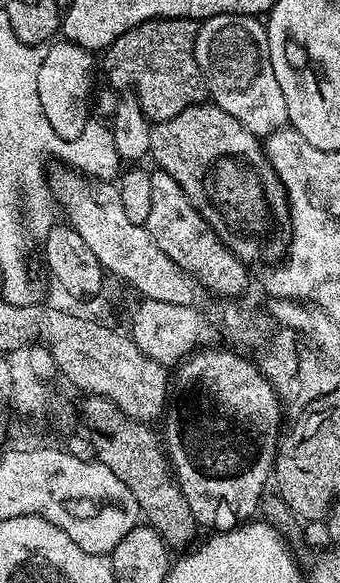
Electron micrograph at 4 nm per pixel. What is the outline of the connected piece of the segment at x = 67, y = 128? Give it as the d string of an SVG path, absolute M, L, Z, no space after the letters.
M63 38L53 41L44 52L42 67L38 70L38 98L41 99L42 110L50 126L63 140L78 139L85 122L90 118L88 104L94 82L93 56L89 49Z

